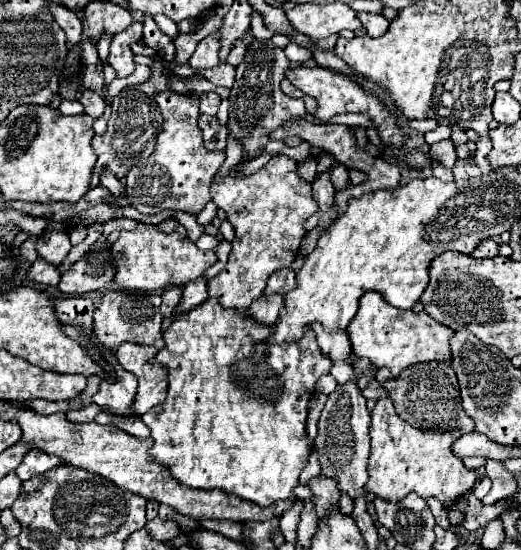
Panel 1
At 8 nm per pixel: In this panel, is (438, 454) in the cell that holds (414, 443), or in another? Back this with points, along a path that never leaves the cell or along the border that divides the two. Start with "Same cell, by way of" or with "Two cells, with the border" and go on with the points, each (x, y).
Same cell, by way of (426, 449)

